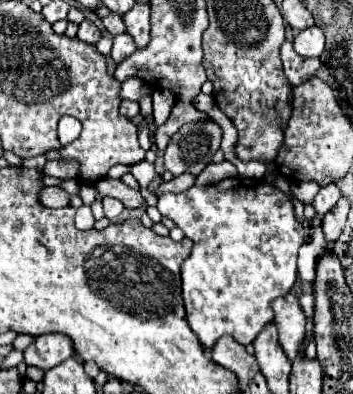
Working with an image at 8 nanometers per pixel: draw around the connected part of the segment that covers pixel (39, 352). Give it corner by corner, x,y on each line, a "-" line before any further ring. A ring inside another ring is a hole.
44,334
44,336
38,336
24,350
24,356
26,356
28,366
50,370
56,364
60,364
62,360
74,356
74,348
72,348
70,340
62,334

